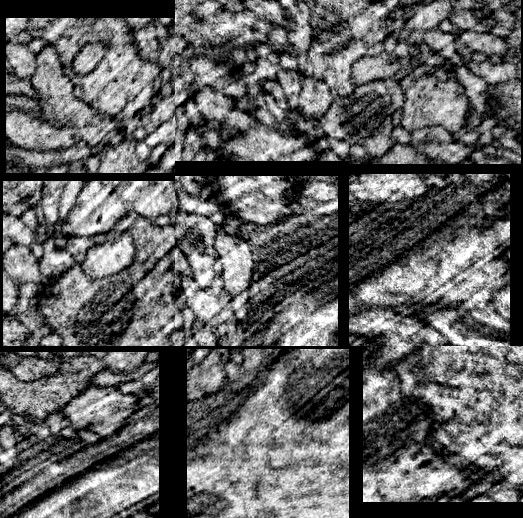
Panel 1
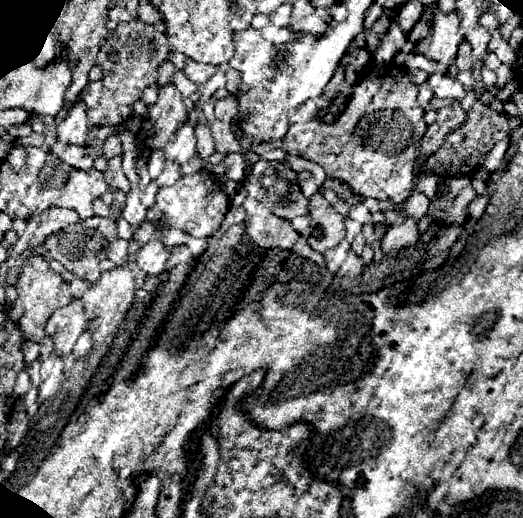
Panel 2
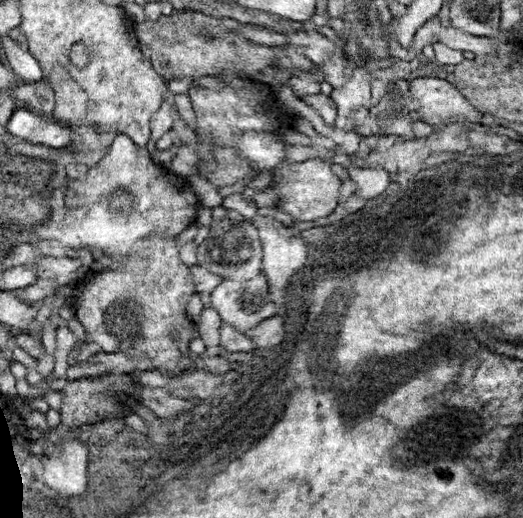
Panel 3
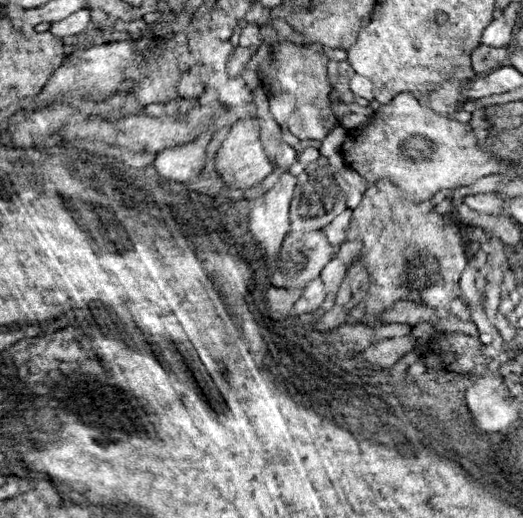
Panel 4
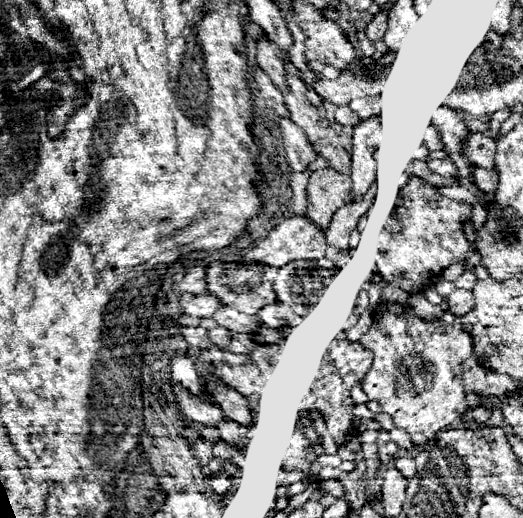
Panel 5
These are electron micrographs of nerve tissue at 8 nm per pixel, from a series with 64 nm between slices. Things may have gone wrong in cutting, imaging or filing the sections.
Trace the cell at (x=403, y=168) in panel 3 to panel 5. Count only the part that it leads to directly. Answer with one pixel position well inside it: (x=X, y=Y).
(x=331, y=142)

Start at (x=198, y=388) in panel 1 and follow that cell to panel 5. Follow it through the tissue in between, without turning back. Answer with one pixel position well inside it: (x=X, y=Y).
(x=184, y=371)

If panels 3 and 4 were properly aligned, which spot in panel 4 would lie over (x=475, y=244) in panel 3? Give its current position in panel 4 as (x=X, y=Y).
(x=62, y=236)

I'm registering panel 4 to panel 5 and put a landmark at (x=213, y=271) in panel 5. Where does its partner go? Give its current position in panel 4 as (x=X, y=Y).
(x=279, y=278)

